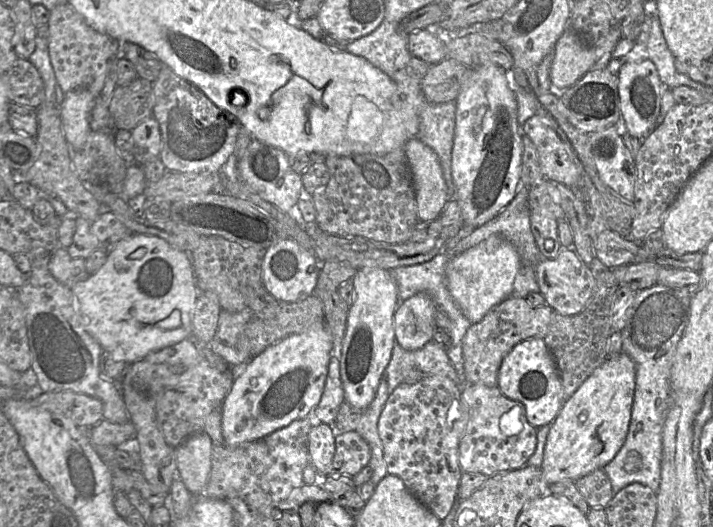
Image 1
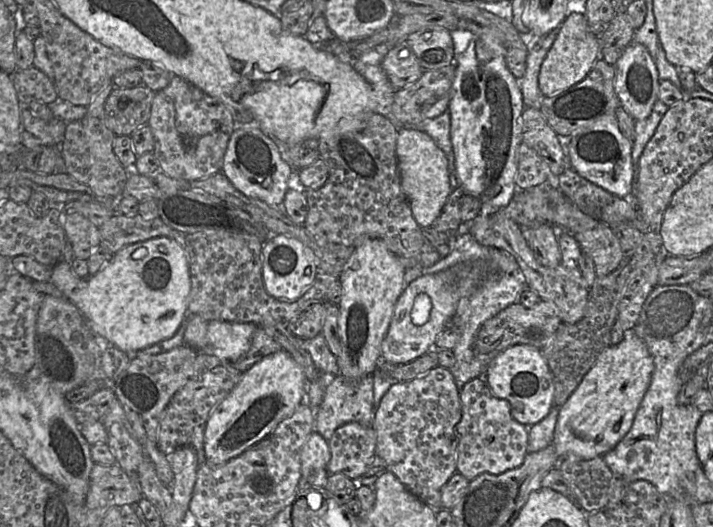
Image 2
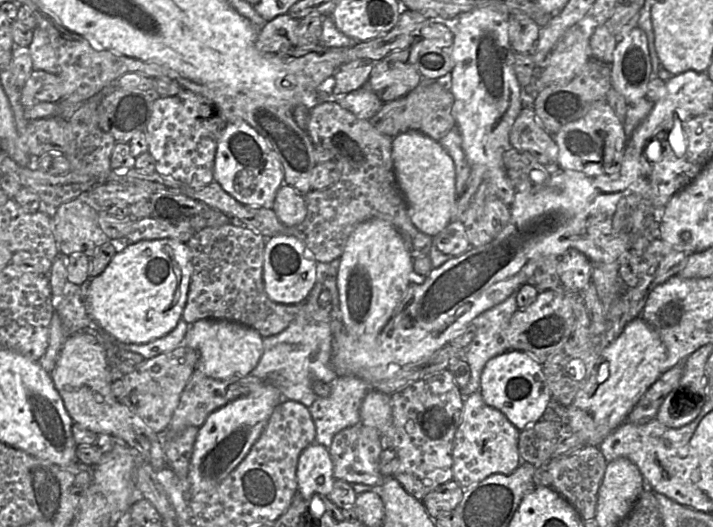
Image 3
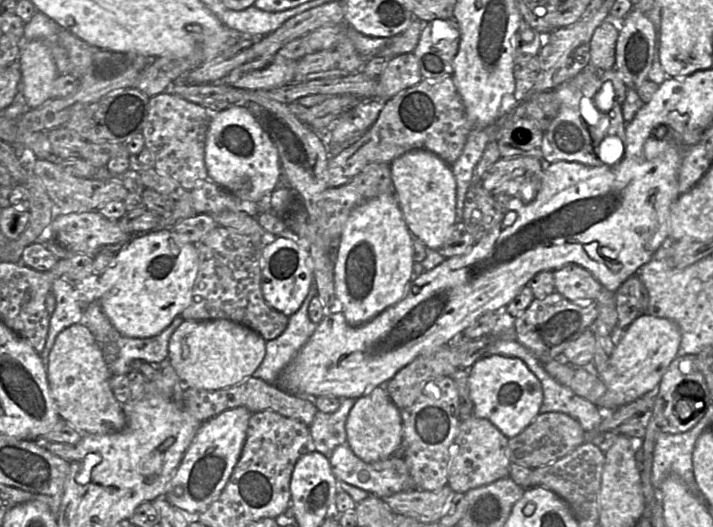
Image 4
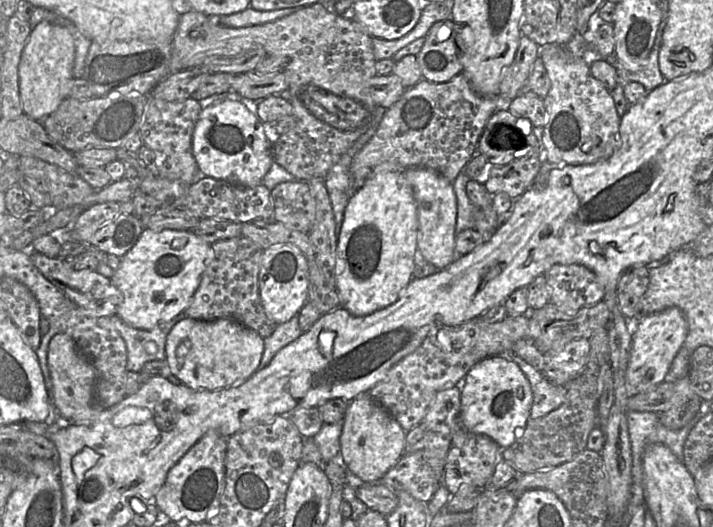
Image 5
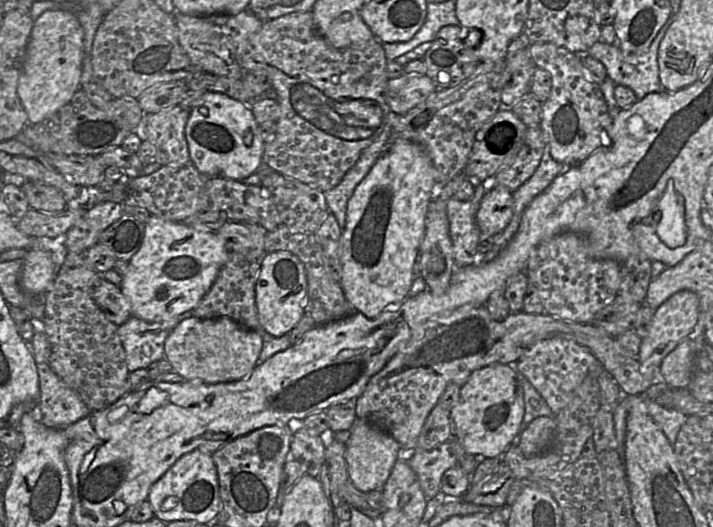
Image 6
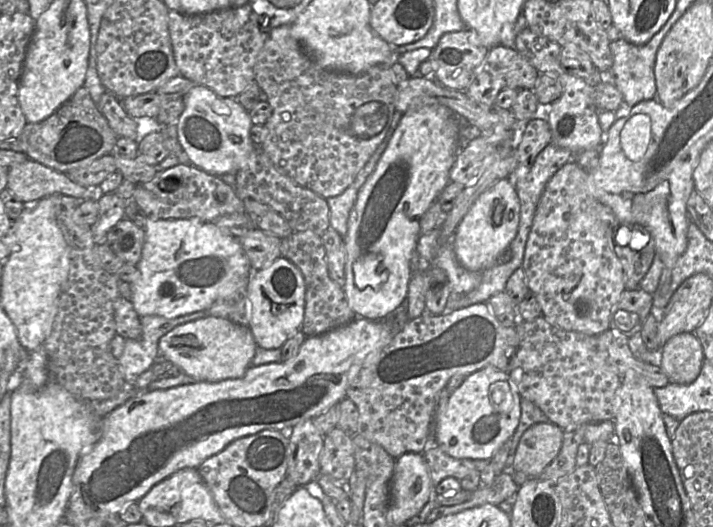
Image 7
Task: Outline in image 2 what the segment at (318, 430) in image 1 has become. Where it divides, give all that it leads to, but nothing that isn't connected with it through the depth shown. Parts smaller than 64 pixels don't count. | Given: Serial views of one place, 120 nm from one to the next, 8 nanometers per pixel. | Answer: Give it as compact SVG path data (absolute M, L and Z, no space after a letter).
M313 430L300 452L301 476L311 486L325 488L327 477L330 474L328 471L330 459L331 452L328 441Z

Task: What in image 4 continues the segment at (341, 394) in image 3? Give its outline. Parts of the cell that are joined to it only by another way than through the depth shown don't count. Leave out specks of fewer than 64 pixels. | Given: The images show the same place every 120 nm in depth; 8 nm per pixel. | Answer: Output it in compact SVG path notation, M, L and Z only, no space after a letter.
M343 398L335 412L316 412L309 426L311 450L318 451L329 459L337 446L346 443L345 423L354 403L355 399Z

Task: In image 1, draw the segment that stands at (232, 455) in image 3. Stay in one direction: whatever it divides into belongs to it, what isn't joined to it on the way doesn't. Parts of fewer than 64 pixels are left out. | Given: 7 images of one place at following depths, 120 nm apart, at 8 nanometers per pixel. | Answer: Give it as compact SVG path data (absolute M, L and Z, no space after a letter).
M324 321L301 333L269 345L242 368L232 368L234 380L221 405L224 444L235 446L263 438L291 422L310 418L318 404L333 352L333 340Z

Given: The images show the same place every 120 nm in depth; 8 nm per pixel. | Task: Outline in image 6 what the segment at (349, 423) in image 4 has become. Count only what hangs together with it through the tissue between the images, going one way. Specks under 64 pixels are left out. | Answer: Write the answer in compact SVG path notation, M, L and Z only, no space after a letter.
M356 417L346 443L345 460L348 477L353 485L362 492L382 490L398 458L408 459L415 450L403 450L399 443L387 432L376 425Z

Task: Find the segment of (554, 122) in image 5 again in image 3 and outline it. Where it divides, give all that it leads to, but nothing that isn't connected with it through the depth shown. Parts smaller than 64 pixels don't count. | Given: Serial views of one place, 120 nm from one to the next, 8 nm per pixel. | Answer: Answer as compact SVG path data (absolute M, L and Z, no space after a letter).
M606 101L594 103L580 119L564 125L555 135L558 147L555 164L564 170L584 173L589 177L616 175L626 146L623 121Z

